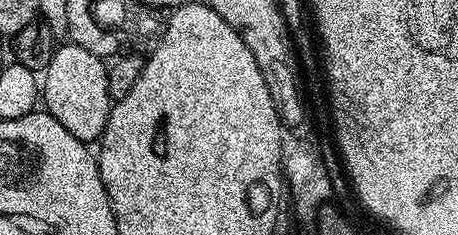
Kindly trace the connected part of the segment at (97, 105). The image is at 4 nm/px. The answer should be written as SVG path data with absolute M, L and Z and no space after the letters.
M64 43L56 48L49 67L41 77L41 101L46 112L51 113L53 119L57 119L57 123L69 131L69 135L77 135L77 139L88 143L98 142L102 138L111 114L113 102L107 82L108 68L108 62L93 55L93 51Z

